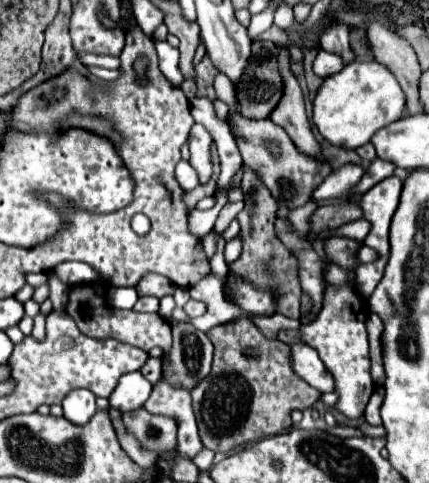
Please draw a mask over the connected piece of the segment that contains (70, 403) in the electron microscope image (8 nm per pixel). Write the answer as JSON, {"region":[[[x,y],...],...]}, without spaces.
{"region":[[[85,388],[69,392],[63,400],[63,412],[65,412],[65,418],[73,424],[79,424],[79,426],[87,424],[93,418],[93,414],[97,412],[95,394],[91,394]]]}

